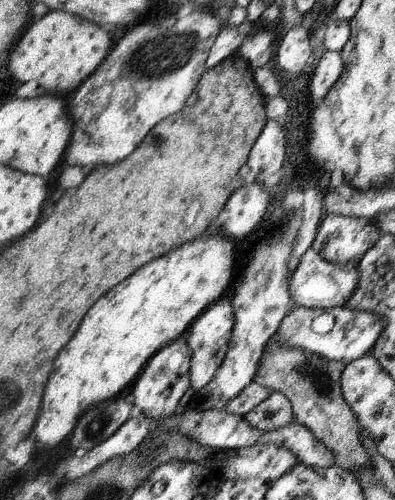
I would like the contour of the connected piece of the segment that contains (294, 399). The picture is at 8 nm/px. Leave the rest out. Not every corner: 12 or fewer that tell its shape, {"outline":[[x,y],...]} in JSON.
{"outline":[[267,342],[253,381],[349,472],[371,465],[346,364]]}

